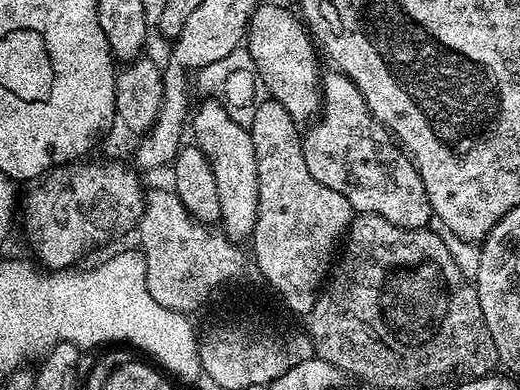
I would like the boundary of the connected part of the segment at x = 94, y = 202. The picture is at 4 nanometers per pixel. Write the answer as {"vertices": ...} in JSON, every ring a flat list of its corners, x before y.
{"vertices":[[88,159,86,162,72,162,66,166,56,166,52,168,46,176,42,177,42,179,40,179,38,183,34,185,34,188,36,187,35,192,28,194,27,201,25,201,24,204,22,201,21,220,23,216,23,232,25,235,27,235,27,240,29,243,31,243,32,250,35,251,36,257,34,256,34,259,38,261,38,263,42,265,44,269,62,270,78,265,80,263,78,260,81,259,86,252,91,252,94,250,94,248,99,248,102,246,102,244,107,244,110,242,110,240,115,240,118,238,118,236,125,235,126,232,134,233,136,231,139,220,142,218,145,197,145,187,143,188,142,182,139,181,140,173,136,171,136,169,132,167,130,163,127,163,128,165,122,164,122,159,98,159,99,160]]}

